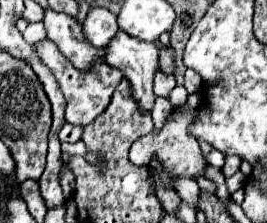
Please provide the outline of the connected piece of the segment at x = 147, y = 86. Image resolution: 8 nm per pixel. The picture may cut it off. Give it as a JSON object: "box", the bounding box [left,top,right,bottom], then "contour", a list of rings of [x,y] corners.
{"box":[104,29,158,111],"contour":[[[118,29],[118,33],[104,49],[106,49],[106,63],[110,67],[118,67],[124,73],[142,109],[150,111],[156,97],[152,91],[152,79],[154,73],[158,71],[156,45],[138,41],[128,33],[124,33],[122,29]]]}

